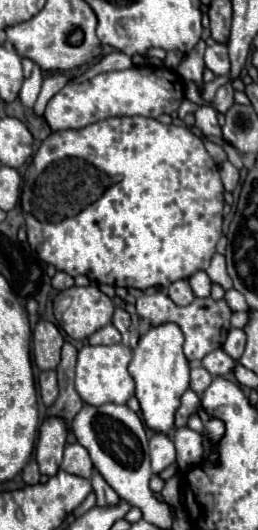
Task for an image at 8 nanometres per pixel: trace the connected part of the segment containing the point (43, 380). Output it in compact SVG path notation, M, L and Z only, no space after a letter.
M42 372L38 376L38 386L40 386L40 396L44 406L52 406L54 400L58 398L58 384L56 384L56 372Z

